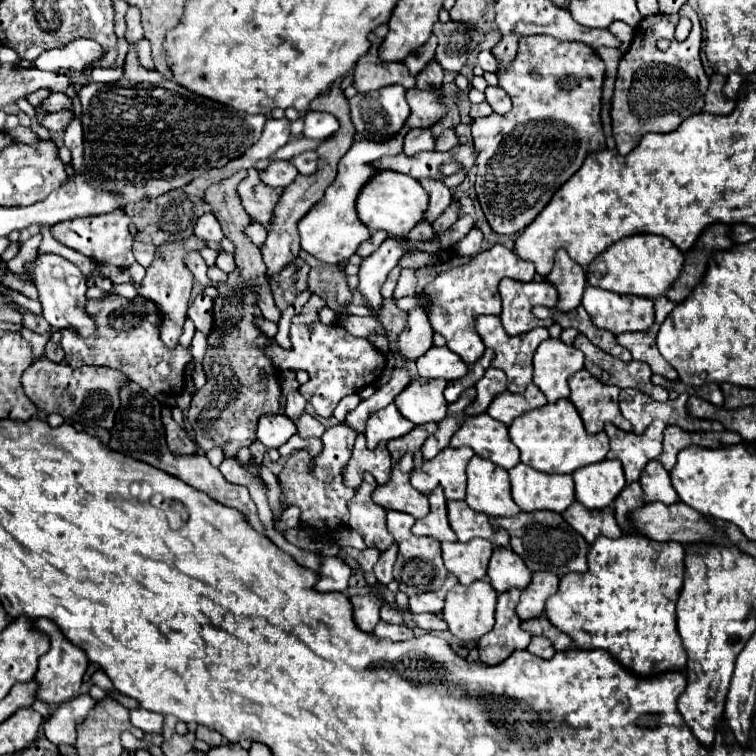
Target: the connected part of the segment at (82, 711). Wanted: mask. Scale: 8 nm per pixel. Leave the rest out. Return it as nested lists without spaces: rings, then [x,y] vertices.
[[[88,694],[76,696],[74,700],[60,704],[56,712],[44,720],[44,736],[54,744],[74,744],[76,726],[86,718],[94,704],[96,700],[92,700]]]

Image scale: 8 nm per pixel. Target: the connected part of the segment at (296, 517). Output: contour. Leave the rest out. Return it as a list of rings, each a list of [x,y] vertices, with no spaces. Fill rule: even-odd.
[[[288,506],[288,508],[284,510],[284,514],[282,514],[280,524],[278,524],[276,528],[278,528],[278,530],[290,530],[290,528],[294,528],[294,526],[298,526],[298,524],[300,524],[300,512],[298,512],[298,508]]]

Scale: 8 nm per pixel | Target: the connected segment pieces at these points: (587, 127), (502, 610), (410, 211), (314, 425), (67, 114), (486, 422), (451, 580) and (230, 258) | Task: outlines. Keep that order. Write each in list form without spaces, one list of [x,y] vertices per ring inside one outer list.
[[[526,36],[526,38],[520,38],[520,44],[518,44],[518,54],[514,58],[514,62],[508,66],[508,70],[500,70],[498,72],[498,78],[500,78],[500,86],[512,96],[512,112],[504,114],[504,116],[498,116],[498,114],[490,114],[486,118],[476,118],[472,122],[472,138],[474,138],[474,146],[478,150],[478,160],[476,160],[476,194],[478,194],[478,200],[480,200],[480,206],[488,218],[488,224],[492,226],[494,232],[498,234],[516,234],[516,232],[522,232],[538,214],[540,210],[550,202],[550,198],[554,196],[554,192],[572,176],[578,172],[578,168],[582,166],[584,158],[592,152],[598,152],[598,150],[604,150],[606,148],[606,138],[604,138],[604,132],[602,132],[602,122],[600,122],[600,98],[602,98],[602,84],[604,84],[604,62],[600,60],[600,56],[586,44],[582,42],[560,42],[560,40],[554,40],[550,36]]]
[[[510,588],[498,594],[498,608],[496,608],[496,624],[494,628],[478,640],[480,662],[484,664],[500,664],[516,650],[526,650],[530,642],[530,634],[520,628],[520,618],[516,614],[520,590]]]
[[[384,170],[374,180],[370,180],[370,184],[362,188],[356,208],[360,220],[370,228],[370,232],[386,230],[392,236],[406,238],[408,232],[422,220],[426,204],[428,204],[428,194],[418,180],[394,170]]]
[[[302,412],[302,416],[294,422],[296,424],[296,428],[298,428],[298,436],[300,438],[321,438],[321,436],[326,431],[326,428],[322,426],[318,420],[310,416],[308,412]]]
[[[58,110],[58,112],[52,112],[52,114],[46,114],[46,118],[42,120],[42,126],[52,130],[52,132],[64,132],[68,122],[74,118],[74,112],[72,110]]]
[[[468,416],[450,440],[452,448],[470,446],[478,456],[492,460],[496,466],[514,468],[520,462],[520,452],[508,436],[508,426],[492,416]]]
[[[448,574],[444,586],[438,592],[424,592],[420,596],[410,596],[410,610],[414,614],[420,614],[420,612],[430,612],[430,614],[442,612],[442,608],[444,608],[444,596],[446,596],[446,592],[454,584],[458,584],[458,578],[454,574]]]
[[[218,252],[216,266],[218,266],[222,271],[227,274],[234,271],[236,265],[233,254],[229,252]]]

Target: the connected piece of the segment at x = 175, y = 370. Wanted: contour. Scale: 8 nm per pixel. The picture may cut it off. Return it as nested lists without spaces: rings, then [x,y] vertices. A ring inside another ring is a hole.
[[[108,294],[106,296],[106,326],[98,328],[100,334],[90,336],[90,340],[80,338],[76,342],[76,332],[64,330],[64,338],[60,346],[66,352],[66,364],[70,364],[72,368],[90,366],[90,364],[110,366],[110,368],[122,370],[132,382],[136,382],[140,388],[144,388],[152,396],[162,394],[162,392],[180,394],[184,390],[184,368],[192,360],[192,354],[180,344],[174,350],[166,348],[158,336],[160,334],[158,324],[160,324],[160,316],[150,300],[142,296],[136,296],[134,300],[126,300],[122,296]],[[160,362],[170,366],[170,372],[166,376],[160,374],[156,368]]]

